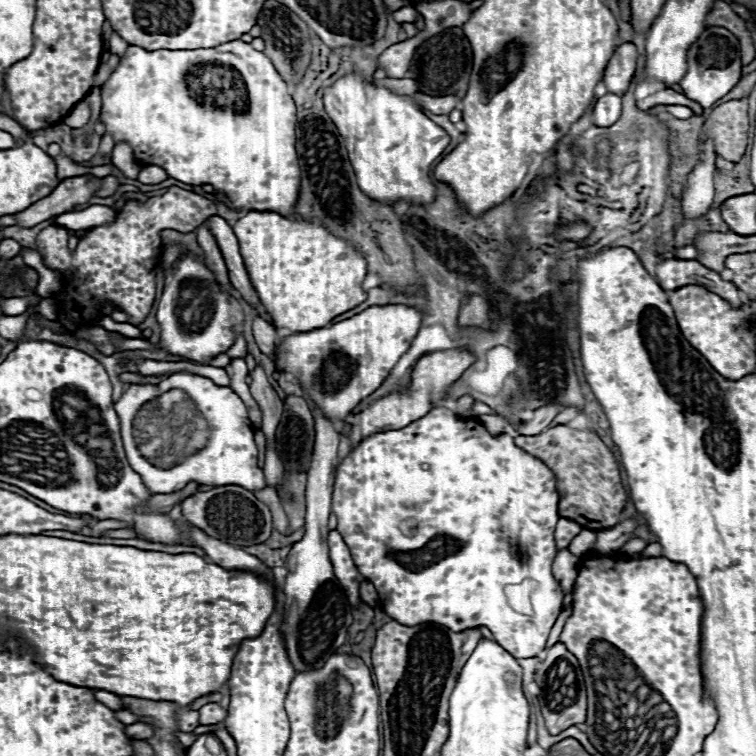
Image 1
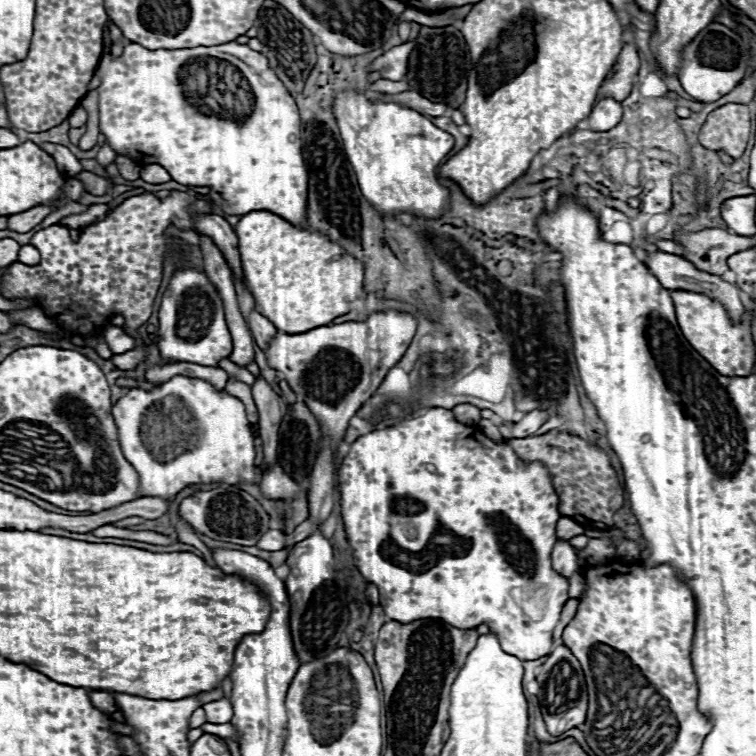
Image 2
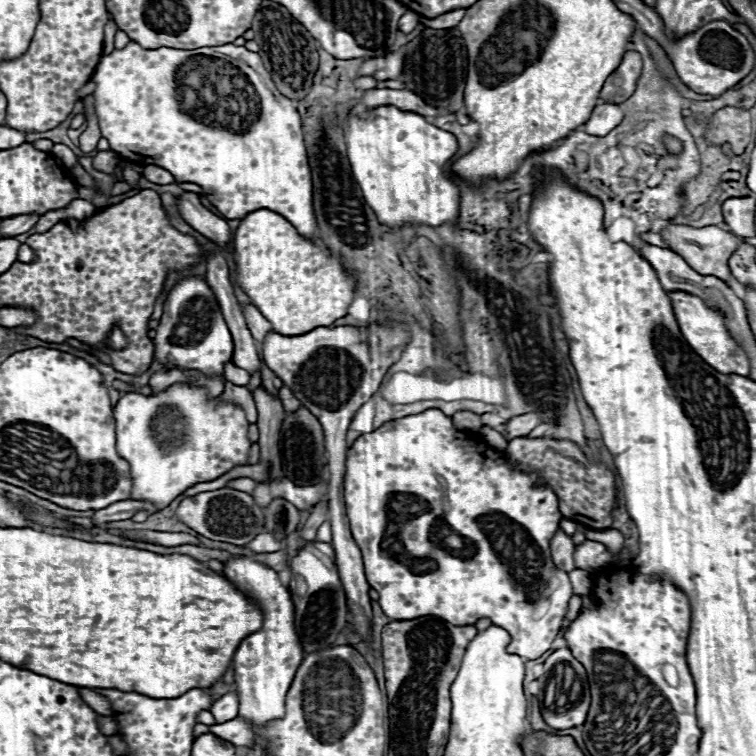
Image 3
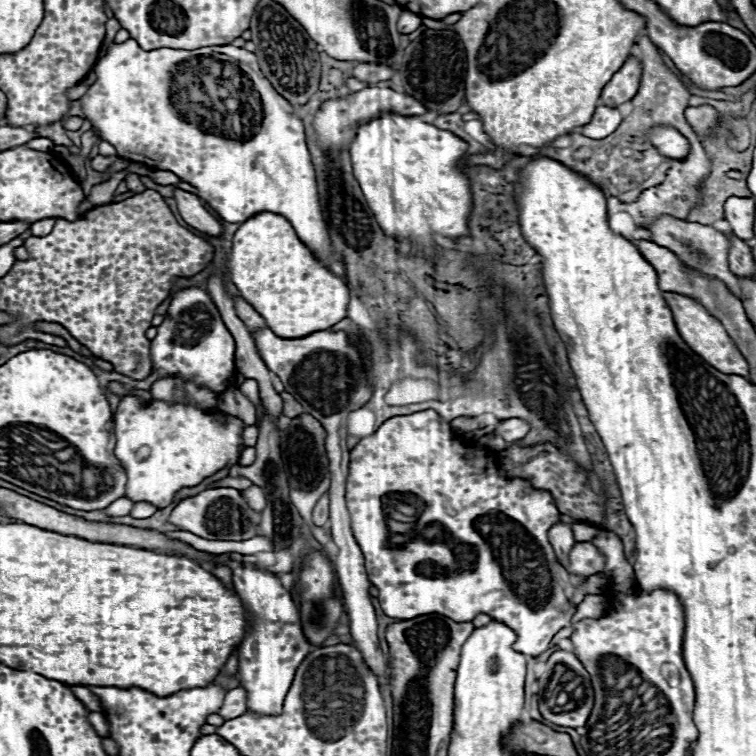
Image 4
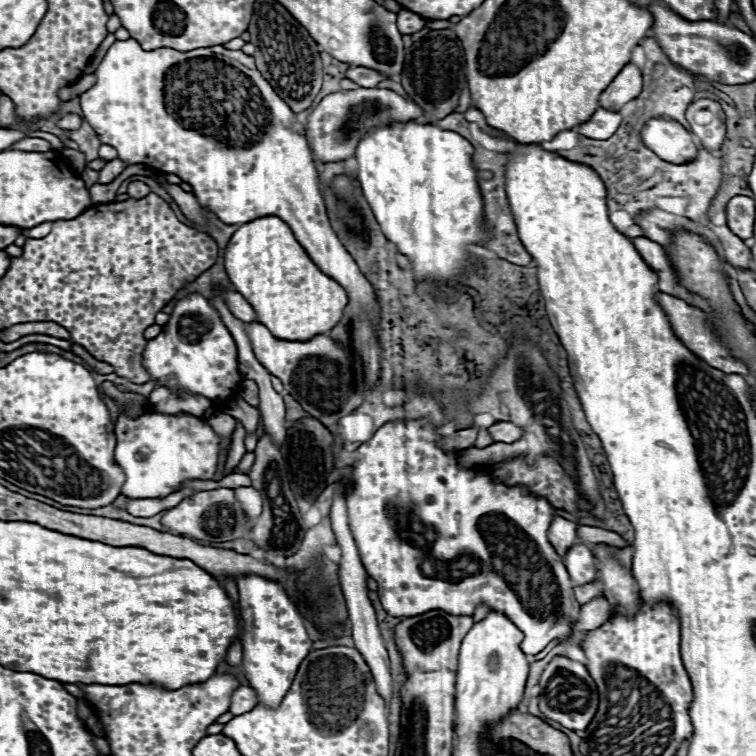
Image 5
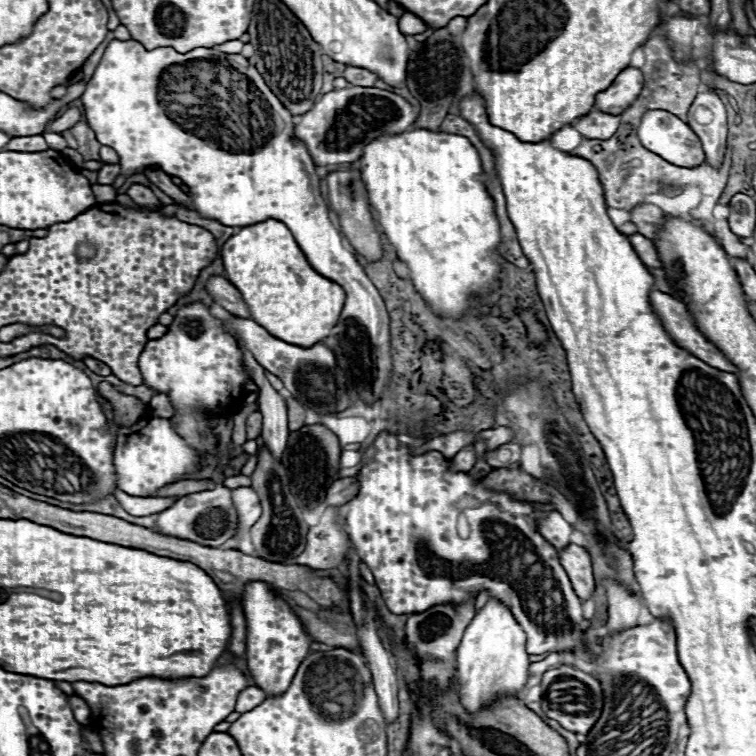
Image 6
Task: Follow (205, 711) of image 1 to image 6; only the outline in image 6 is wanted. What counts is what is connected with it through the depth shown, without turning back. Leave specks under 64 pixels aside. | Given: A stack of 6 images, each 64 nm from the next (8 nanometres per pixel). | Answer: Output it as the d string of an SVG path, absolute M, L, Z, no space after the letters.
M248 686L248 688L244 688L244 690L238 694L238 700L236 700L236 708L234 708L234 710L240 712L240 714L244 714L244 712L256 708L260 702L264 702L264 698L266 698L266 694L264 694L260 688Z

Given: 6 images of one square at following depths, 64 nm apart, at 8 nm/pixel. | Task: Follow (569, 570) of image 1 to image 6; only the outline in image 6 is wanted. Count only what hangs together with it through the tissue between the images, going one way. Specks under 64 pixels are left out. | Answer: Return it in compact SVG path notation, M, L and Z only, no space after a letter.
M550 510L548 516L540 520L540 532L556 550L564 550L564 546L570 544L570 534L574 528L556 510Z

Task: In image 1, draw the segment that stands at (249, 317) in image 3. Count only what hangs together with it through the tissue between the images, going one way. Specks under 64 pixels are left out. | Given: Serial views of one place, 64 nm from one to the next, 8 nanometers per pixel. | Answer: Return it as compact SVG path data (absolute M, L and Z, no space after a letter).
M256 316L256 320L254 320L254 338L256 338L258 348L266 356L274 356L278 352L280 336L278 336L276 328L272 324L268 324L266 320L262 320L260 316Z

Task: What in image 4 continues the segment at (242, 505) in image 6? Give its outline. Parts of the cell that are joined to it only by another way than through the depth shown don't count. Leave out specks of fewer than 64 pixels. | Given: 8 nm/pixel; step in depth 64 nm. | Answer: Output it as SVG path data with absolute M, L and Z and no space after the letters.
M252 486L248 490L242 490L242 494L246 496L246 500L248 500L252 510L256 510L256 512L264 510L264 506L266 506L266 494L264 494L264 490L260 486Z

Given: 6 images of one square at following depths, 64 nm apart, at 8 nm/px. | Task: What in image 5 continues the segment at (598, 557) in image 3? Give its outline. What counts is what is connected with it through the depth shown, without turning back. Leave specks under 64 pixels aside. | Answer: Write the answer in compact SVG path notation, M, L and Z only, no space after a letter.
M576 544L568 550L566 558L564 558L564 564L570 572L570 578L582 586L582 584L588 584L594 580L596 576L596 558L592 554L592 550L584 544Z

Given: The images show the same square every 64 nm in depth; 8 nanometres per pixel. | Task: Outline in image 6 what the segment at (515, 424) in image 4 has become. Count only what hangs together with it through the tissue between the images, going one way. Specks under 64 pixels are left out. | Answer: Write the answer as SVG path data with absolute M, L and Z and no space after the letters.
M498 426L498 428L490 428L490 430L482 430L482 434L478 434L478 438L488 440L488 450L492 450L492 448L496 448L500 444L512 442L514 430L506 428L506 426Z

